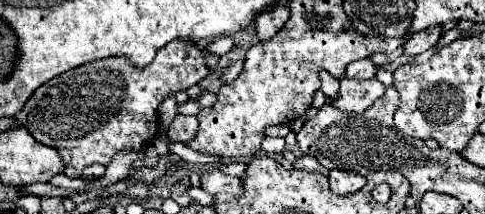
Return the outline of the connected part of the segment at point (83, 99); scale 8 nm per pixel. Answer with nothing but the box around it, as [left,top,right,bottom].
[16,41,208,177]

